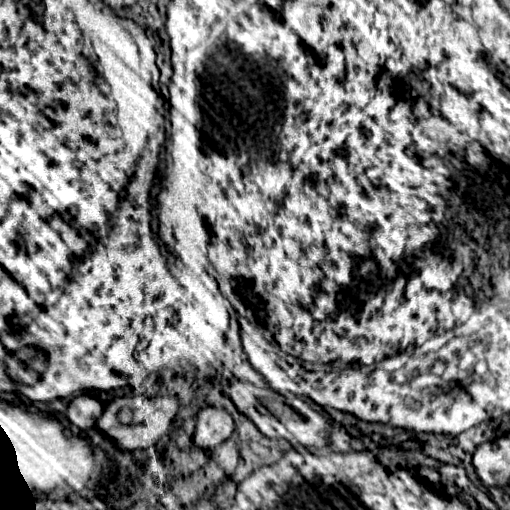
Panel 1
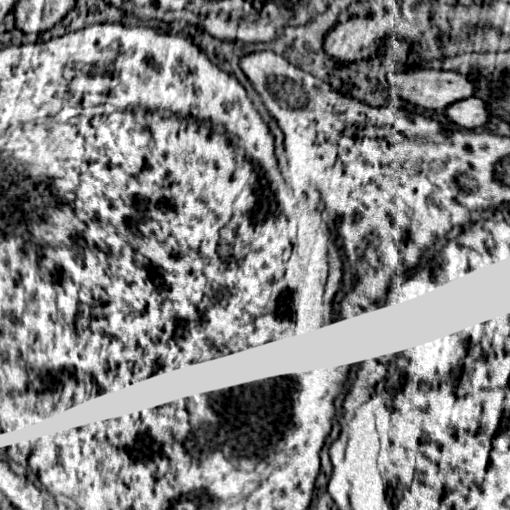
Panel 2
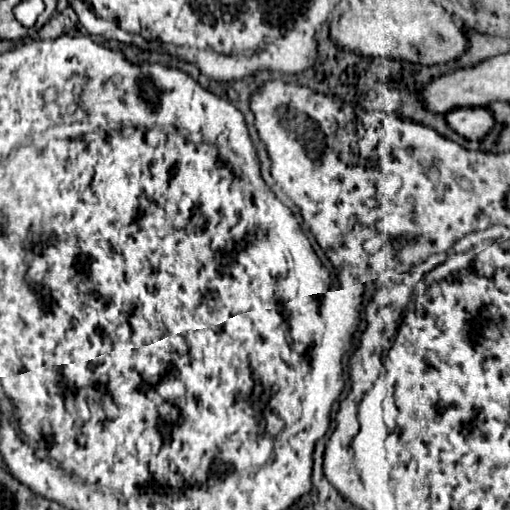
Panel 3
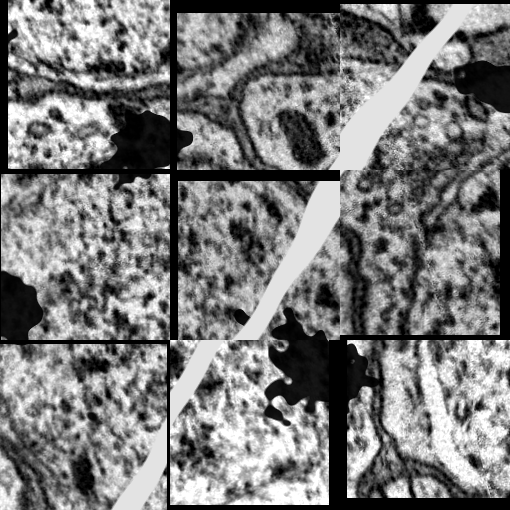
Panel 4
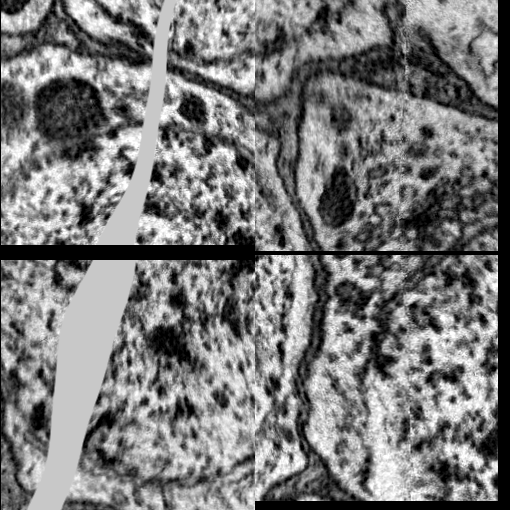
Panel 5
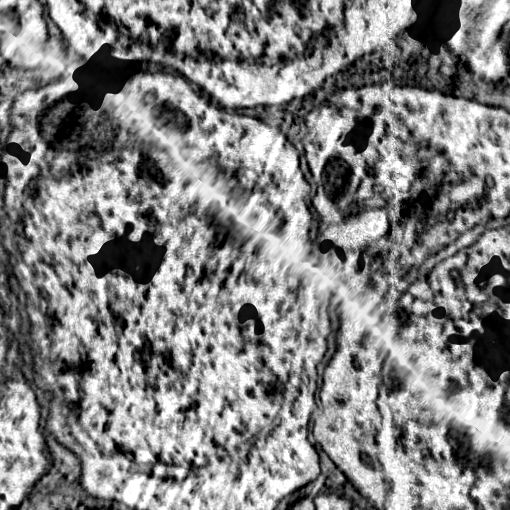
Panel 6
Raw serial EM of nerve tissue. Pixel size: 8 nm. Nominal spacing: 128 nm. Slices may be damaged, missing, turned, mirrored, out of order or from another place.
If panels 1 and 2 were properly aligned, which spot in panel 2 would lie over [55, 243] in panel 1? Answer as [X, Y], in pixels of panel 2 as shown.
[463, 344]

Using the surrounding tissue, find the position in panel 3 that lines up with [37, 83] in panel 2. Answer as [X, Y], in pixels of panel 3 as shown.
[27, 91]

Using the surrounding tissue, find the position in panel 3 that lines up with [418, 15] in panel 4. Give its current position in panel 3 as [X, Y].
[477, 71]

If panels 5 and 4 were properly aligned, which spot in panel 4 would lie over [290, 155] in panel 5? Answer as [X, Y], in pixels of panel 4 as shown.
[254, 138]

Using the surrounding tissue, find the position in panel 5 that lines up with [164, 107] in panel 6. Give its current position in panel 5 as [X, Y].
[195, 112]

